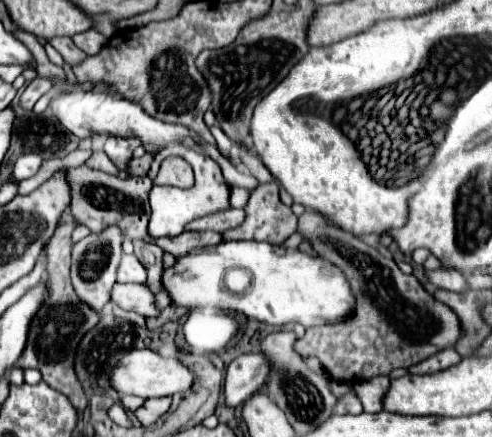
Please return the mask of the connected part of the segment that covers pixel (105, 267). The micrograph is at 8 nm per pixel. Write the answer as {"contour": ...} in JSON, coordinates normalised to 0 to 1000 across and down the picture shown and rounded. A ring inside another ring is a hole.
{"contour":[[[226,513],[217,522],[209,522],[205,531],[185,531],[181,540],[173,540],[169,549],[148,558],[144,572],[144,641],[148,641],[148,659],[157,668],[157,677],[177,691],[181,700],[189,700],[193,709],[205,709],[226,682],[226,659],[234,650],[234,627],[250,586],[246,572],[246,540],[250,531],[242,526],[242,517]]]}

